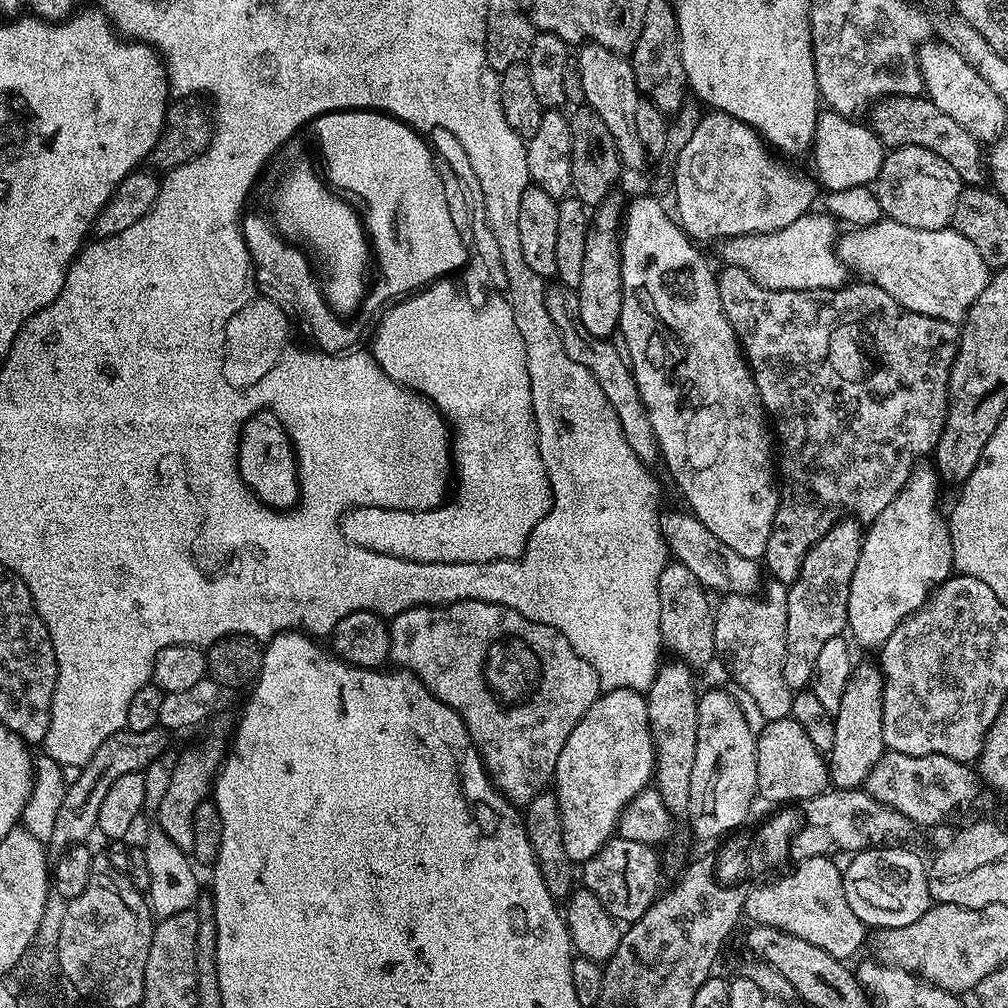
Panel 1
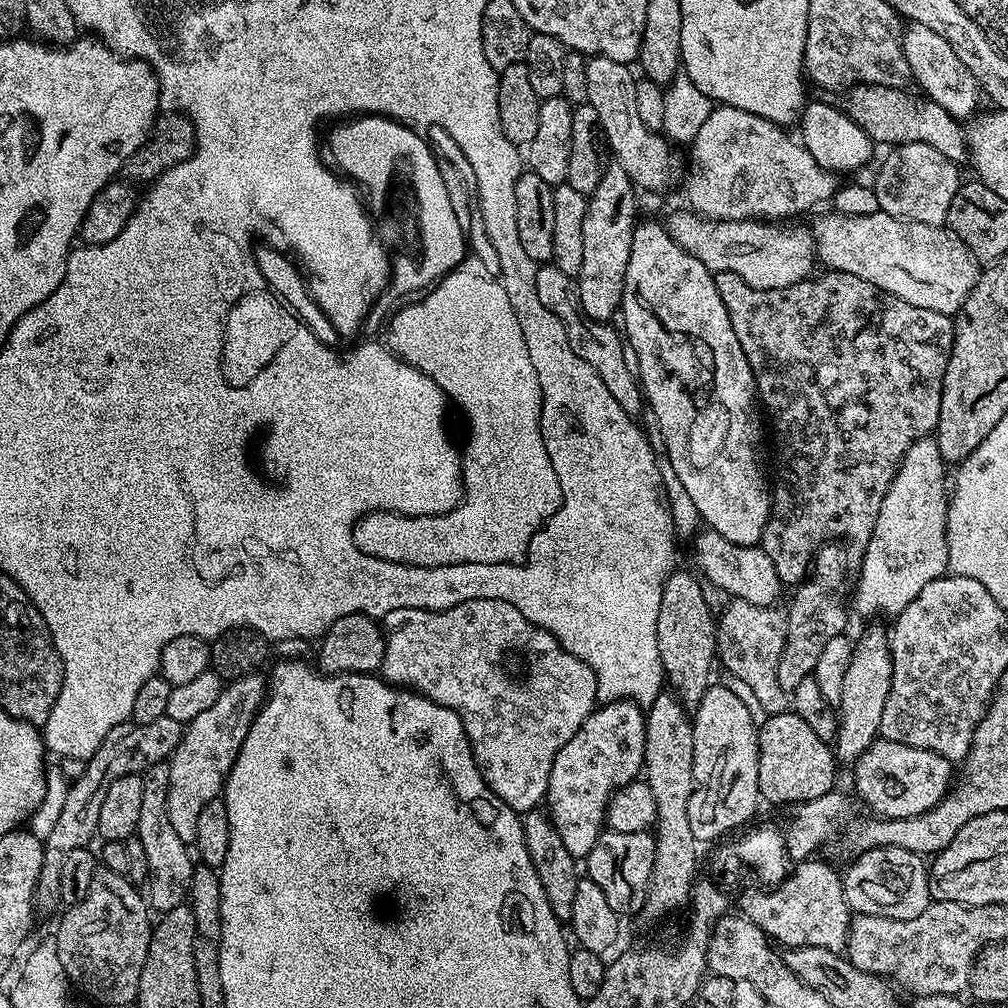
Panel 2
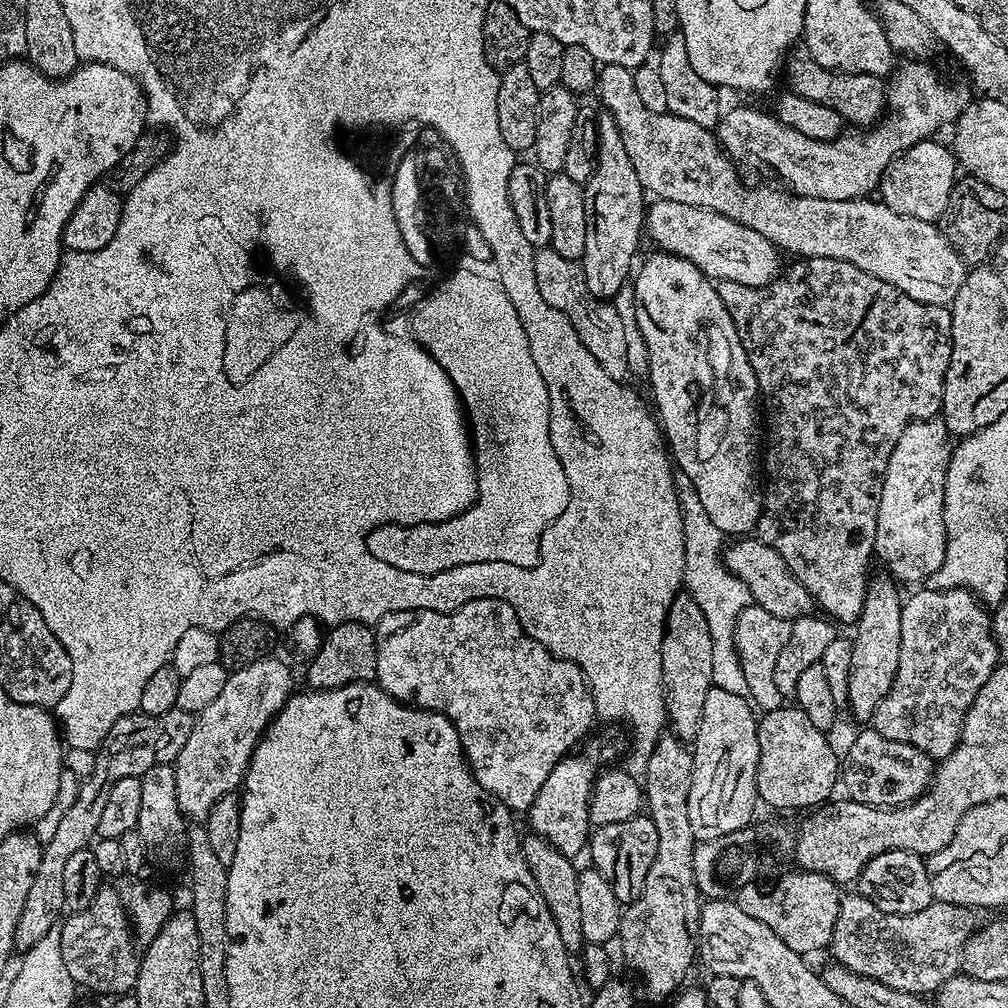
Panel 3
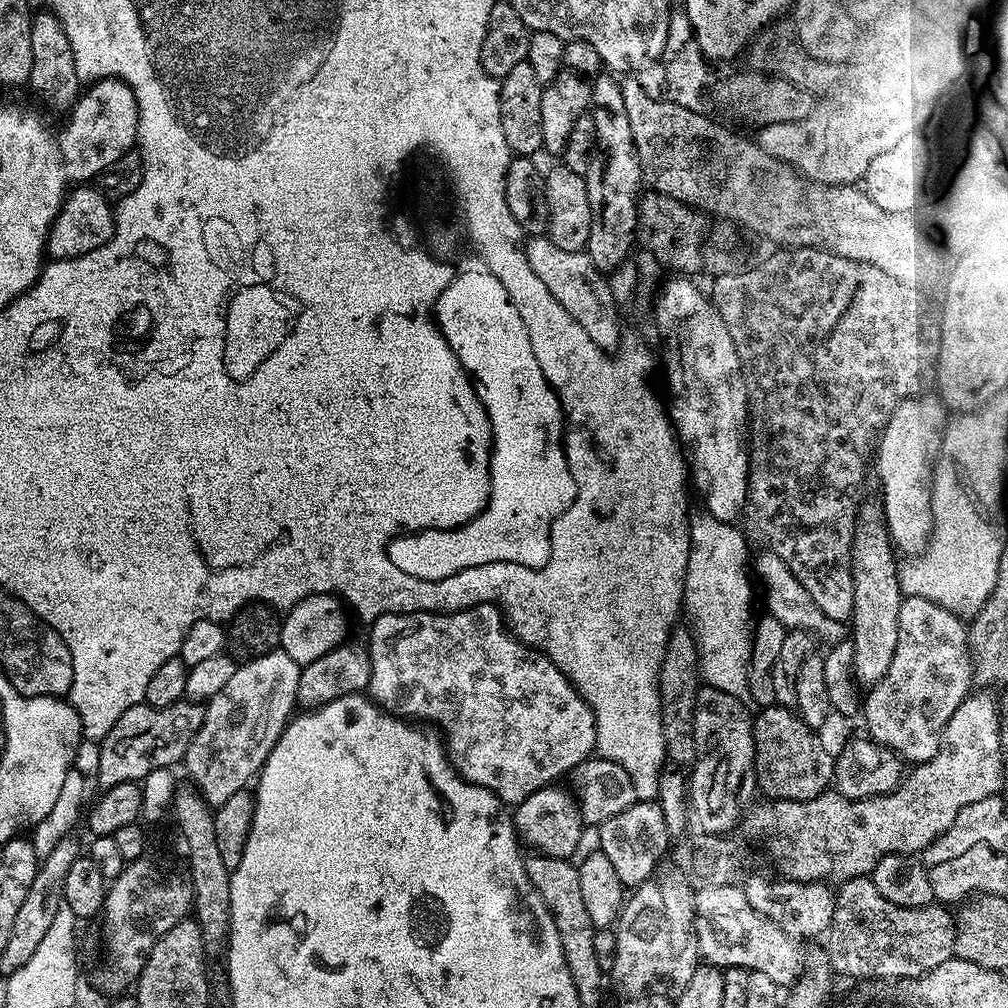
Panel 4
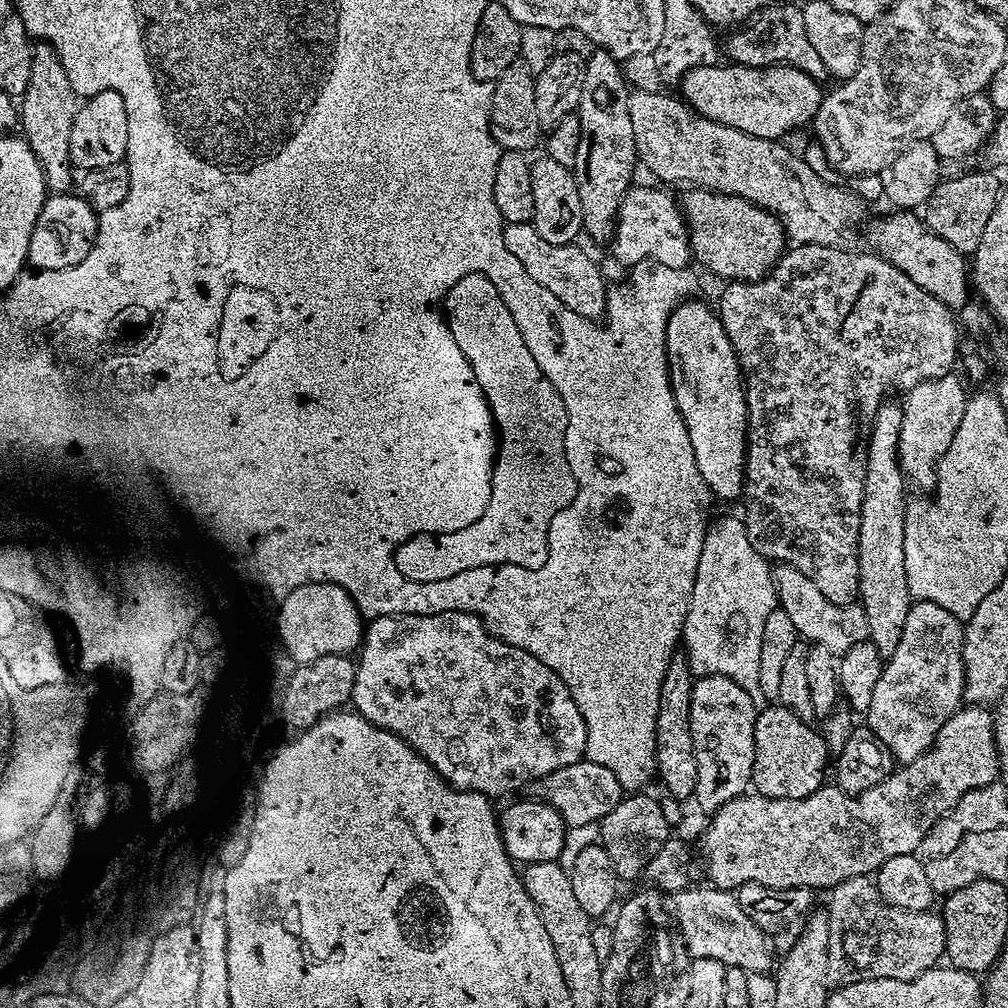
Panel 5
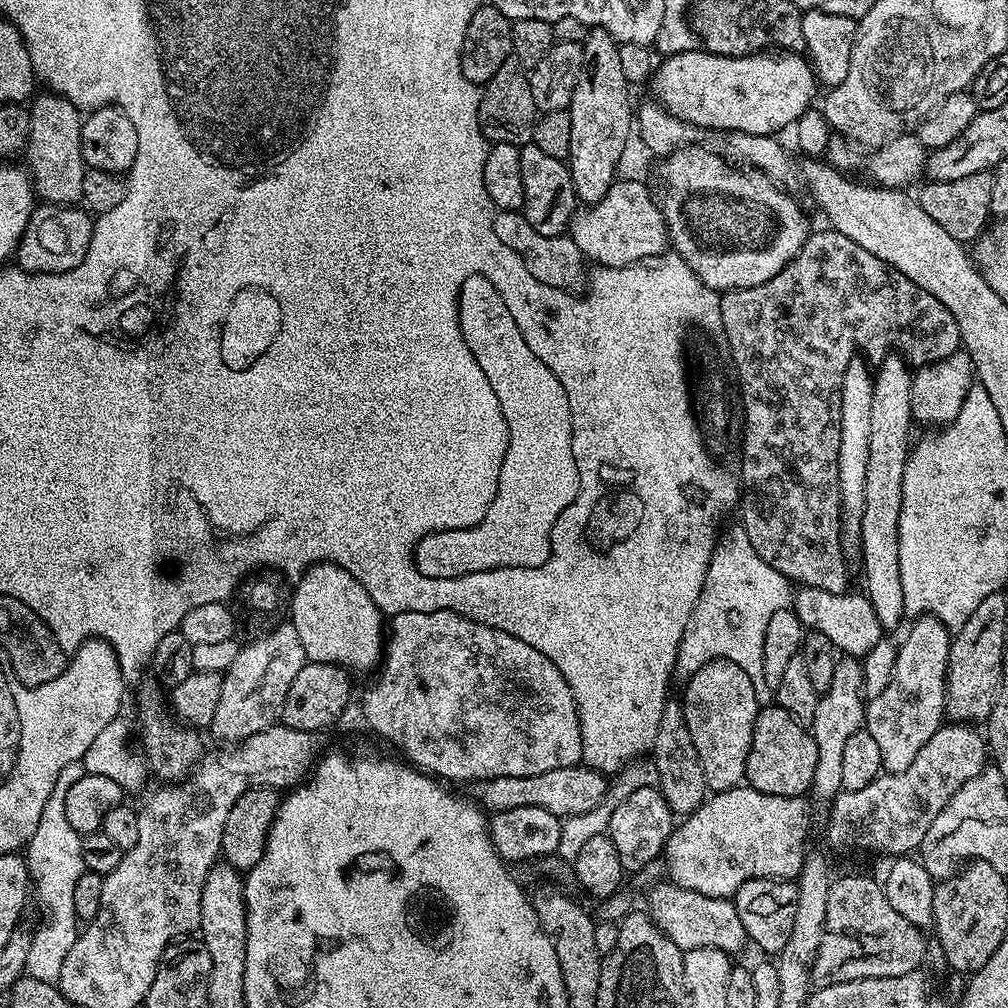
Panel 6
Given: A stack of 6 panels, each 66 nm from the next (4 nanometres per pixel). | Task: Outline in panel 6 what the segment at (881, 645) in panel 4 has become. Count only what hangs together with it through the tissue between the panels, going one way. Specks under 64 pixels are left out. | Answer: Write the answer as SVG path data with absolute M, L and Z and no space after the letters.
M889 354L879 361L878 367L875 369L874 379L872 382L872 401L870 402L870 459L866 461L866 498L864 499L864 509L862 510L862 534L860 535L860 554L858 563L864 567L864 588L868 600L874 606L874 614L878 614L878 622L886 630L892 630L900 624L900 619L905 619L906 613L904 610L904 599L902 598L902 570L898 566L898 538L900 537L900 511L902 510L902 502L904 495L902 494L902 474L906 468L908 454L910 451L910 439L908 435L914 429L914 421L912 419L912 377L913 369L910 367L907 360L899 354Z

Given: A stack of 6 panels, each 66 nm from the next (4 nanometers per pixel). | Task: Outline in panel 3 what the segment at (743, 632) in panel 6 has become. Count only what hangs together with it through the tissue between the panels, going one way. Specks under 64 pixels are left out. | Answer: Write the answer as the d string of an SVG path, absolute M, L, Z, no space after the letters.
M687 482L676 489L680 514L682 516L682 534L684 535L684 582L683 587L688 595L698 602L702 614L706 614L706 626L710 626L710 642L714 642L714 674L712 683L722 690L730 690L730 694L738 694L751 701L750 685L746 682L746 674L742 674L742 662L734 642L734 626L738 626L738 614L746 610L752 603L750 590L746 584L735 576L724 565L722 555L726 547L726 537L714 522L710 522L710 514L702 510L702 502Z

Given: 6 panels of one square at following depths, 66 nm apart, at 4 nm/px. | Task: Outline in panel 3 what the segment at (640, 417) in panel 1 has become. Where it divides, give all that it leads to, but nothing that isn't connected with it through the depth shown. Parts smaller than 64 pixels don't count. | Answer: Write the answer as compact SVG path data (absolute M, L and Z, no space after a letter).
M552 247L539 249L532 261L534 274L538 278L538 290L544 301L554 306L554 310L568 315L582 346L590 350L598 366L602 366L610 378L623 381L628 372L628 328L615 303L592 296L586 286L583 267L577 261L562 258L562 254L555 252Z

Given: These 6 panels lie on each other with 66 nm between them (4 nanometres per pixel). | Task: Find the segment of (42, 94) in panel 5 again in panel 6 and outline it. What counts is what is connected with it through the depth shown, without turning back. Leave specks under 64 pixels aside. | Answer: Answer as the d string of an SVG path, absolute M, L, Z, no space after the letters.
M37 95L30 104L26 171L35 195L39 199L41 196L45 205L76 206L82 201L82 178L86 171L82 154L82 112L62 95L47 95Z

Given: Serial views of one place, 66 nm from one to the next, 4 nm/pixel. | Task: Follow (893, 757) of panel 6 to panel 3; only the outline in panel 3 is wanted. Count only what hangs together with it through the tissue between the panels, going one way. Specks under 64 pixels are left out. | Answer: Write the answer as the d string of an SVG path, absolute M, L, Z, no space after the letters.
M935 586L923 588L921 587L919 590L916 590L921 590L921 592L914 593L909 600L907 597L903 601L902 646L898 650L898 672L894 678L894 682L890 686L890 690L886 694L886 698L882 698L878 710L872 715L871 723L874 725L874 730L878 734L882 734L894 742L906 742L910 746L922 750L926 755L931 756L933 761L939 762L945 760L958 746L966 714L970 710L970 706L974 702L978 690L982 686L986 686L986 678L990 678L990 674L996 669L998 653L996 651L996 640L992 637L992 617L989 609L985 607L975 592L969 592L967 588L938 588Z

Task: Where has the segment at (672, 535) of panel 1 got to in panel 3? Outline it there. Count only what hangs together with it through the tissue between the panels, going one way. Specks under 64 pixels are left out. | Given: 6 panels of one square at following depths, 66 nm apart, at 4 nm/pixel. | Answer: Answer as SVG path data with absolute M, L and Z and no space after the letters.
M740 538L729 543L722 555L724 565L746 584L746 590L750 590L752 595L752 603L762 606L762 610L775 614L777 618L791 621L809 615L813 611L814 601L812 595L806 590L806 586L798 582L790 566L786 566L782 554L766 546L766 542L755 538Z

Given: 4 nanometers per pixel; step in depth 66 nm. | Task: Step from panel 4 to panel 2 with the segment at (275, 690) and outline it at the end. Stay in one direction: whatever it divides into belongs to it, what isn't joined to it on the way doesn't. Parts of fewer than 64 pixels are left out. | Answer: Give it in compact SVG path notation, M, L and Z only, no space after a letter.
M255 671L248 673L247 676L240 676L236 680L227 681L218 702L214 702L214 706L209 706L203 714L198 714L198 718L194 718L183 729L181 741L166 761L170 778L169 794L166 797L166 814L186 845L195 845L198 834L198 814L202 814L202 806L206 806L206 802L217 799L223 793L230 770L242 750L242 742L246 742L246 734L260 712L260 707L264 705L269 685L266 680L264 684L260 675L259 671Z

